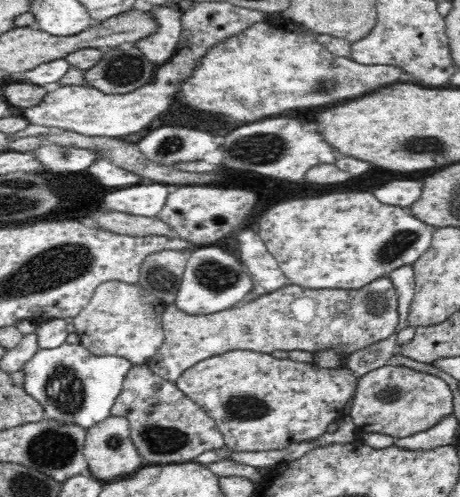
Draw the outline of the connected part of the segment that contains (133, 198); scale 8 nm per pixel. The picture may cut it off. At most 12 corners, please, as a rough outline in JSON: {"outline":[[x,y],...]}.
{"outline":[[145,182],[107,194],[100,208],[157,217],[173,190]]}

